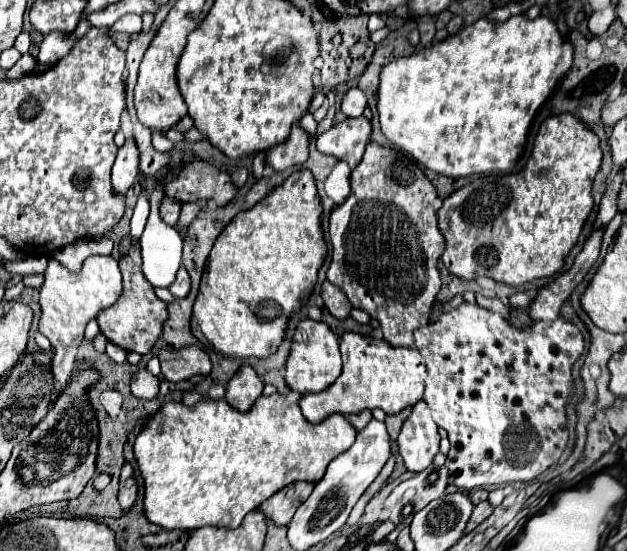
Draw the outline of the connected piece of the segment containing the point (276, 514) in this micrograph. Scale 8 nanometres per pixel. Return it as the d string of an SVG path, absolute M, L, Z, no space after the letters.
M293 482L289 486L285 486L283 490L279 490L277 494L273 494L271 498L267 498L259 510L263 510L263 514L273 520L279 526L287 526L295 514L295 510L309 498L309 494L313 492L315 484L313 482Z

